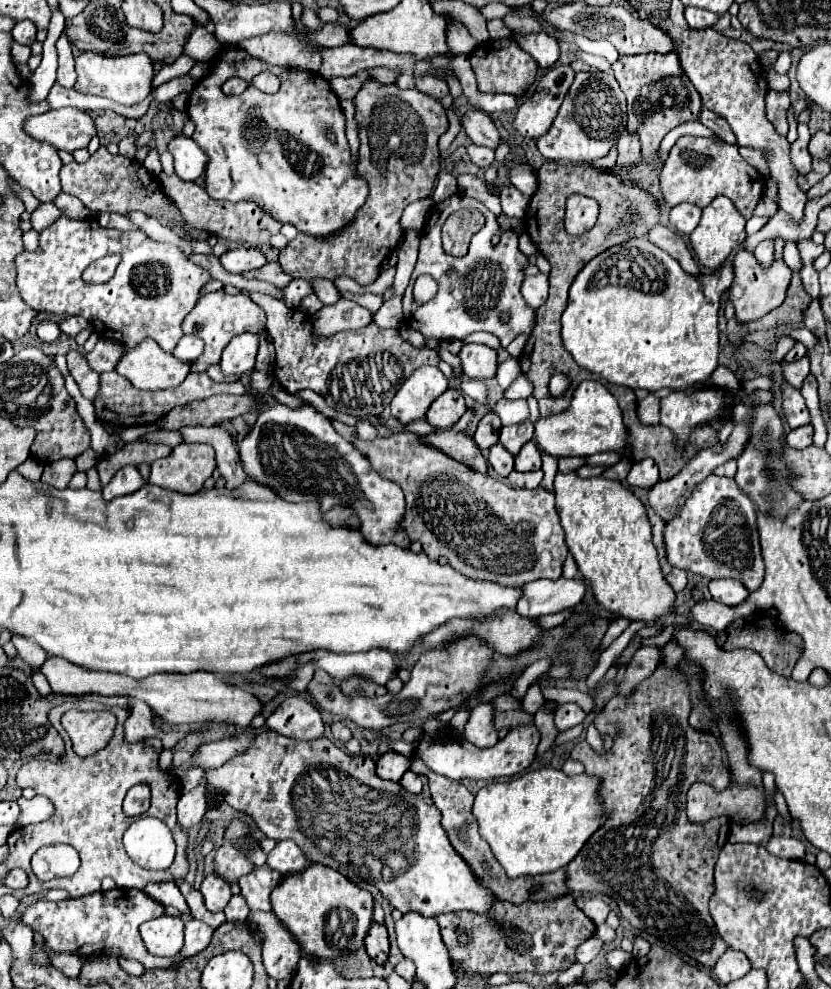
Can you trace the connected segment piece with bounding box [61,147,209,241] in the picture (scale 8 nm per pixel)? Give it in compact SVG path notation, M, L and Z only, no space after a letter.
M99 147L99 151L93 153L87 163L79 165L71 161L63 165L61 167L61 191L81 199L83 205L91 209L93 213L143 211L145 215L155 217L163 227L181 227L187 235L191 235L191 239L197 239L197 241L209 239L209 233L203 233L201 229L193 229L187 225L187 221L183 221L175 201L171 201L163 193L157 175L147 171L143 163L139 163L137 159L129 159L123 155L111 155L105 147Z

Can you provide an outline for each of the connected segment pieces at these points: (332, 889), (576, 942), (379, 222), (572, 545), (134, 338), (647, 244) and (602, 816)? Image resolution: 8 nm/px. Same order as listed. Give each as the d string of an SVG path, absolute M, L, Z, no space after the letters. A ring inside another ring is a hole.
M311 861L307 863L307 869L303 869L303 873L291 873L283 877L283 881L271 893L271 907L277 919L283 921L283 925L299 939L301 949L311 957L335 959L339 955L357 951L359 947L363 947L363 937L367 933L365 949L369 957L377 963L387 961L387 927L373 921L371 893L353 885L343 873L327 865Z
M571 895L551 901L525 901L511 905L509 901L493 901L487 913L457 911L437 917L443 943L449 949L451 961L461 963L465 973L509 973L519 971L551 973L569 969L575 963L575 949L595 933L593 921L575 907Z
M367 81L353 101L361 139L357 171L371 187L367 203L343 233L327 239L299 233L279 251L279 263L293 279L325 277L333 281L337 275L349 275L359 285L373 283L379 277L383 259L397 249L403 237L399 227L403 209L411 201L429 197L433 189L439 171L439 137L449 127L441 101L415 89L403 91L397 85L379 85L375 81Z
M559 471L553 493L569 553L575 557L583 579L593 587L595 599L607 611L661 627L657 617L671 611L675 593L661 573L645 503L617 479L583 479L575 471Z
M61 217L49 229L43 231L41 261L39 261L39 247L33 253L21 253L15 261L17 261L17 287L27 305L31 305L37 311L47 311L55 315L81 315L95 327L95 333L99 337L119 341L127 349L133 349L135 345L139 345L139 341L151 337L163 351L171 353L177 341L183 337L181 323L185 315L195 307L199 299L199 291L211 281L209 271L189 261L189 257L185 257L179 247L169 243L157 243L141 231L123 233L117 229L105 229L99 225L97 219L77 221L77 219ZM111 253L121 253L123 257L113 279L101 285L87 285L81 279L81 273L87 269L89 263Z
M629 239L621 245L613 245L593 257L575 277L569 289L569 305L561 319L563 345L577 365L605 377L613 385L647 389L651 393L669 387L693 395L697 385L701 385L701 389L713 387L709 379L719 365L719 297L731 287L733 277L731 265L721 265L711 275L689 277L671 255L647 239Z
M545 767L545 769L529 771L529 773L521 775L521 777L511 779L511 781L497 781L497 783L491 783L491 785L483 787L483 789L477 793L477 797L475 797L473 815L475 815L477 821L479 821L481 837L491 845L491 849L493 849L497 861L503 865L503 869L507 871L507 875L509 875L511 879L515 879L515 877L519 877L519 875L541 875L541 873L551 873L551 871L557 871L557 869L567 867L567 863L573 861L573 857L581 851L581 847L585 845L585 841L587 841L587 839L589 839L589 837L601 827L601 825L605 825L605 821L607 821L607 813L605 813L605 807L603 807L603 799L601 799L601 795L599 795L599 789L601 789L601 781L599 781L599 777L591 777L591 775L587 775L587 773L581 773L581 775L573 775L573 777L569 777L569 775L565 775L561 769Z

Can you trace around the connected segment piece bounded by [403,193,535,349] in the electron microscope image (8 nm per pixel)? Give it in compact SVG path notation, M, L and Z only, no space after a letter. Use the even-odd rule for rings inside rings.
M451 195L449 199L435 203L435 209L431 209L431 217L427 219L427 225L421 235L421 245L419 245L419 259L415 265L415 271L411 275L411 289L407 287L405 297L403 297L403 311L405 311L405 321L421 331L423 337L433 337L433 339L443 339L443 341L453 341L453 339L463 339L475 331L487 331L499 337L503 349L519 335L519 333L531 333L533 321L535 321L535 311L525 303L521 297L521 281L523 281L523 269L529 265L527 257L519 251L517 247L519 235L515 231L501 231L497 217L477 199L471 199L467 195ZM459 207L475 207L479 209L485 217L487 223L485 227L473 235L469 253L461 259L451 257L443 251L441 247L441 227L445 219L457 211ZM499 235L501 241L497 247L491 245L491 237ZM449 269L455 269L453 273L447 273ZM419 275L431 275L439 289L437 295L427 301L427 303L417 303L413 299L413 283ZM409 291L411 291L411 309L409 309ZM507 309L511 313L509 323L499 321L499 313Z

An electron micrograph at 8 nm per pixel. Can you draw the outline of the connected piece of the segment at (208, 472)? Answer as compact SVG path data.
M181 443L177 445L171 455L157 459L151 465L151 477L149 483L157 485L157 487L165 487L171 491L179 491L179 493L195 493L203 487L203 483L213 475L215 469L215 451L211 449L211 445L205 443Z

